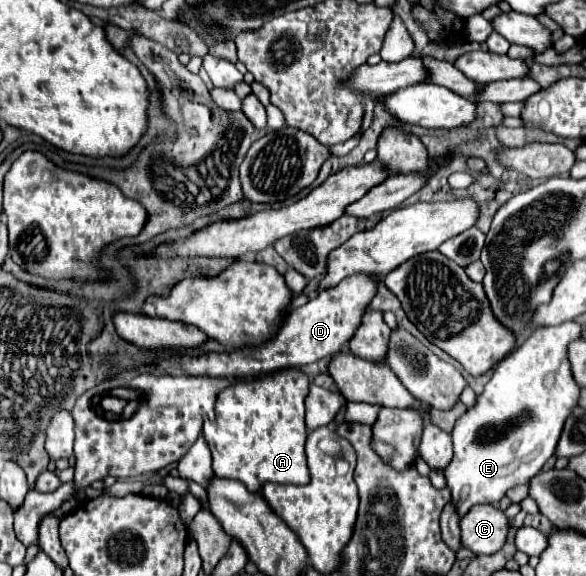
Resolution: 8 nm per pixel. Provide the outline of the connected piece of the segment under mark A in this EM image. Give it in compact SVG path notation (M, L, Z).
M298 369L268 373L220 391L214 409L216 417L214 421L204 421L202 429L210 445L214 475L240 481L250 493L260 493L264 483L306 485L310 481L304 453L308 437L304 425L306 395L308 377Z

